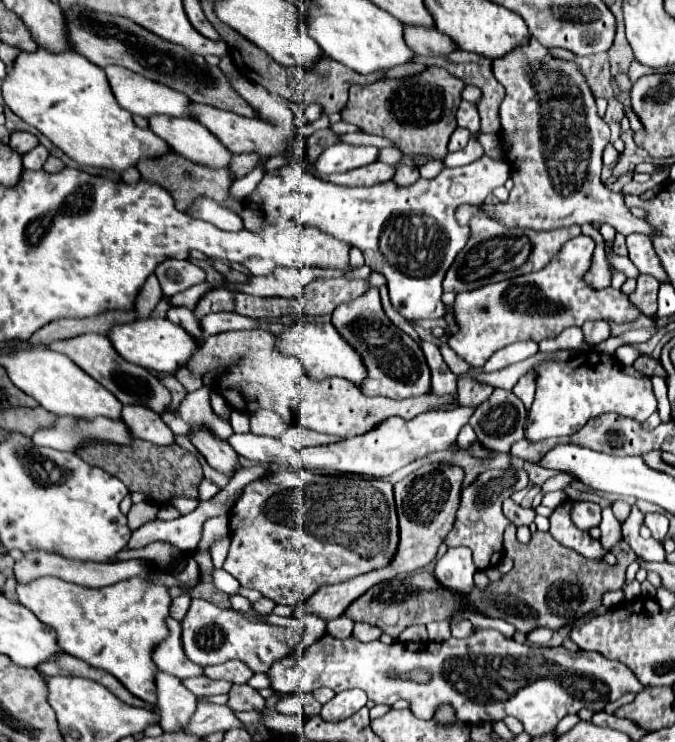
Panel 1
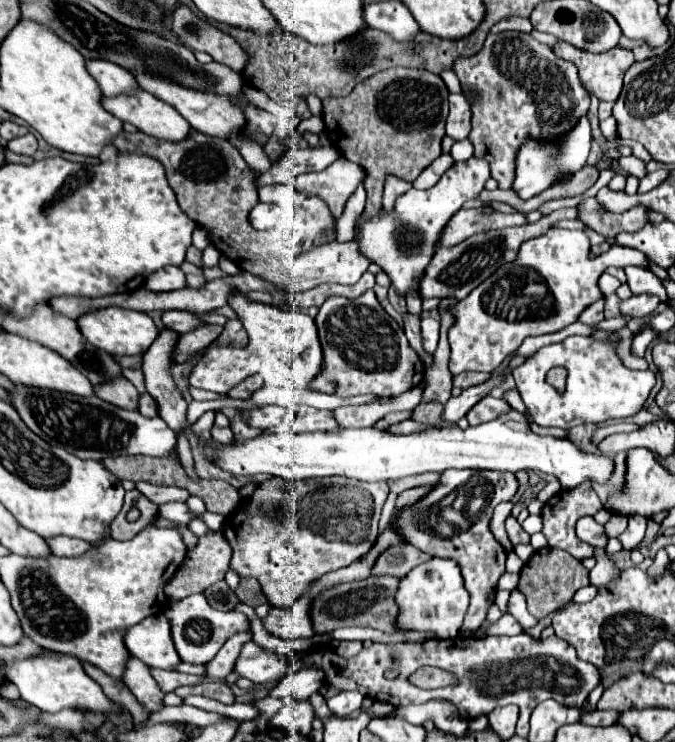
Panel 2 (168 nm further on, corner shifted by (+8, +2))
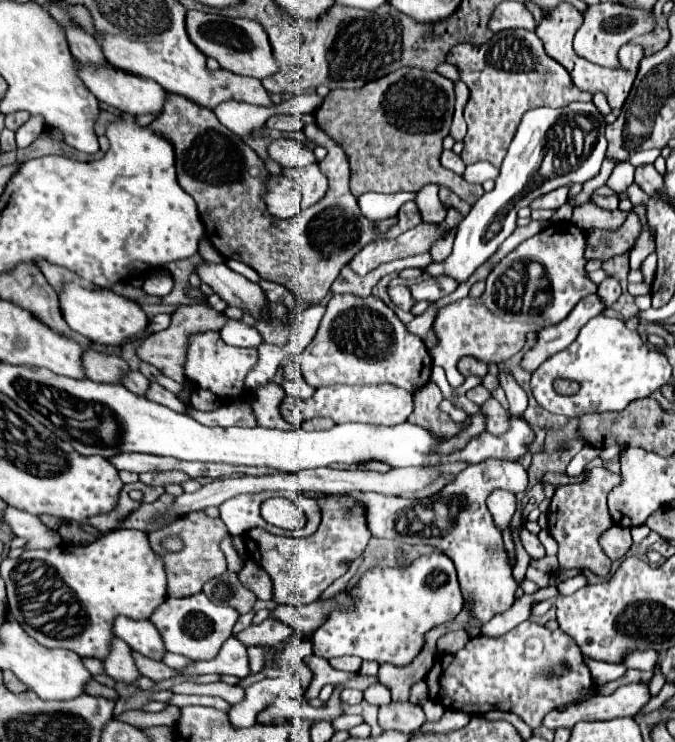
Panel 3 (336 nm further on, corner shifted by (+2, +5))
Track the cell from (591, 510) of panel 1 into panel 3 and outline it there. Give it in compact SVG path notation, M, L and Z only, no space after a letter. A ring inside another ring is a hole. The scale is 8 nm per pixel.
M613 525L609 529L609 533L605 533L601 537L601 547L605 551L605 555L611 559L611 561L619 561L627 555L627 551L633 547L633 539L631 539L631 533L629 529L619 529L617 525Z

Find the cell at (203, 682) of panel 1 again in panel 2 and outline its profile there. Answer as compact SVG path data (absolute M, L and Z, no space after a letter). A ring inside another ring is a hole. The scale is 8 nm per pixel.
M151 668L151 674L165 692L173 692L175 688L185 686L185 684L201 684L203 682L203 676L191 676L191 674L183 674L183 672L177 672L177 670L171 672L171 670Z

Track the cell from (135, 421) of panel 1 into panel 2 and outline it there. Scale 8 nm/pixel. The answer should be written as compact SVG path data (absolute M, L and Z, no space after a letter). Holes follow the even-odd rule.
M121 378L121 380L109 380L109 384L101 384L101 388L95 388L95 394L119 408L125 410L137 410L139 408L139 394L135 390L135 386Z

